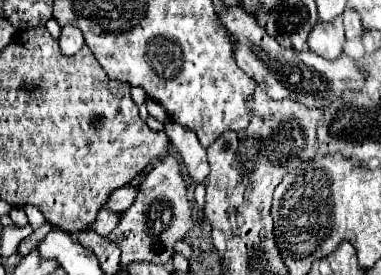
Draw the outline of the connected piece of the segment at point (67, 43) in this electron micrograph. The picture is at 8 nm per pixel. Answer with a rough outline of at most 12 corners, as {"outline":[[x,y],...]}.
{"outline":[[74,26],[60,30],[62,54],[72,56],[84,46],[84,36]]}

